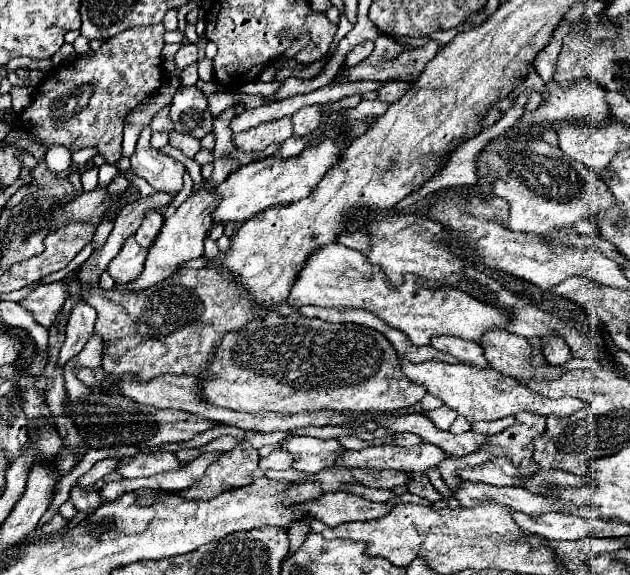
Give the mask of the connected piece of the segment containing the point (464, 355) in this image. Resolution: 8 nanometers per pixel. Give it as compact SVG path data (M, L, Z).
M435 337L431 341L431 345L443 353L451 353L461 363L467 363L467 365L473 365L479 369L491 367L483 355L483 347L477 343L467 343L463 339L455 339L455 337Z

